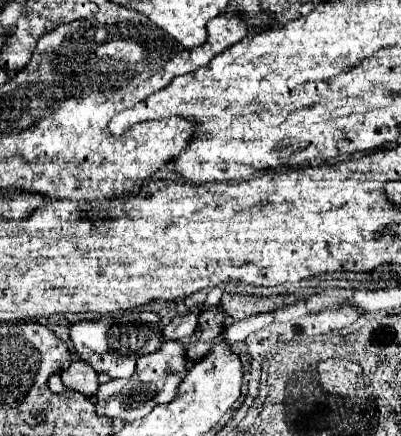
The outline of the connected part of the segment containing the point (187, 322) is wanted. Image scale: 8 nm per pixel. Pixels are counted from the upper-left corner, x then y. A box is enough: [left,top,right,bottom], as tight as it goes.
[162,314,198,340]

